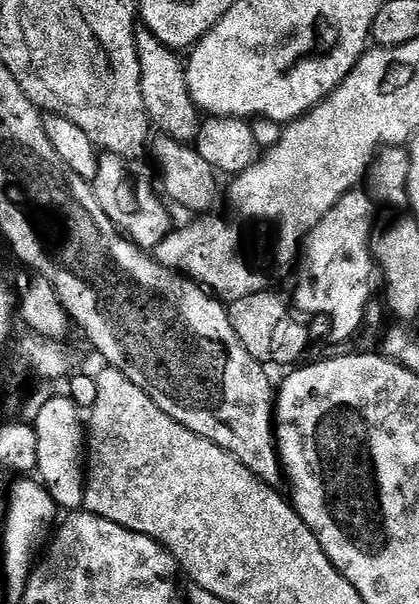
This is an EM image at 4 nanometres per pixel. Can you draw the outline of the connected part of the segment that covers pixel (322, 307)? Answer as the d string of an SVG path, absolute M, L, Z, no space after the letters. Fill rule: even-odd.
M366 190L349 191L329 209L302 244L303 272L299 275L294 306L300 312L303 310L304 316L331 315L331 339L335 343L343 343L358 333L359 326L364 326L367 307L373 302L371 278L377 275L377 264L371 253L377 230L375 209L377 203Z

